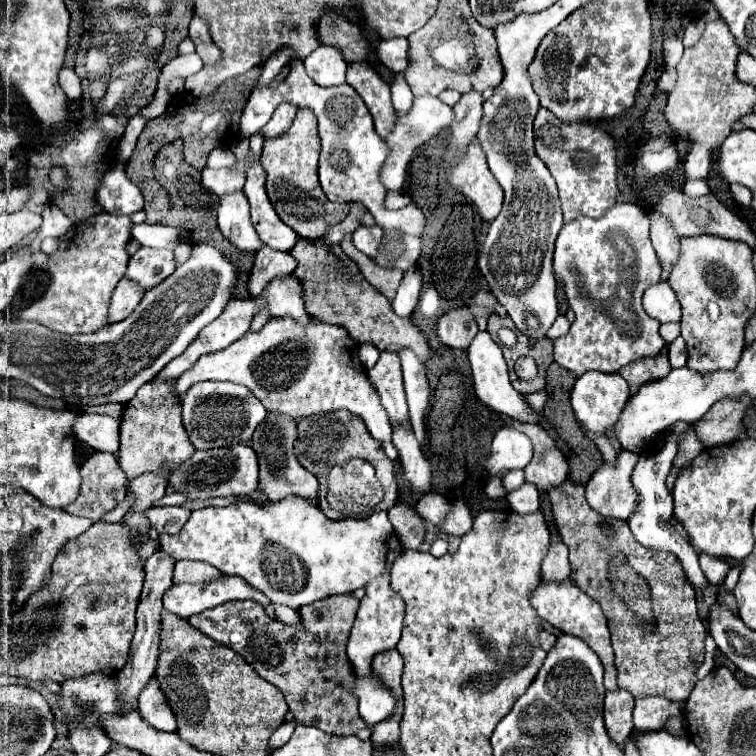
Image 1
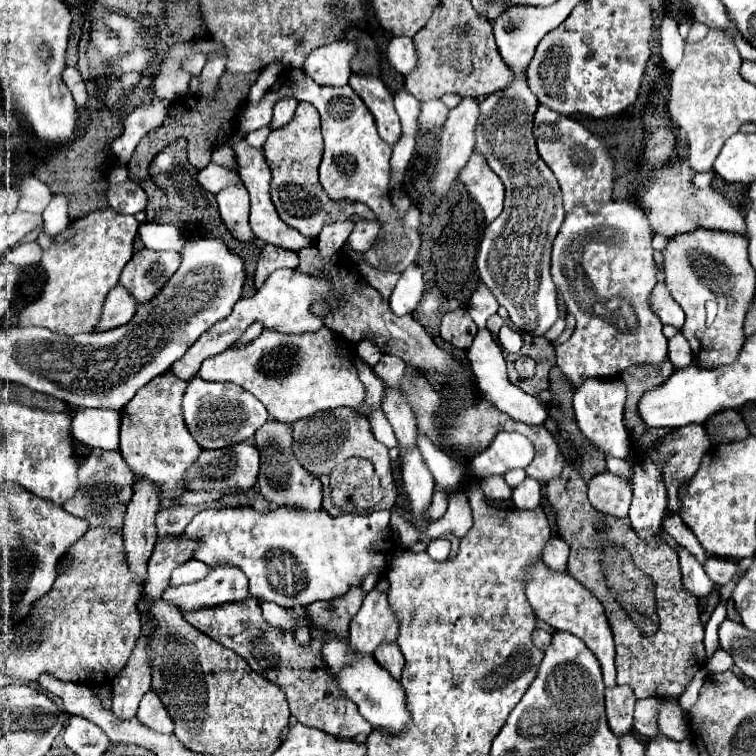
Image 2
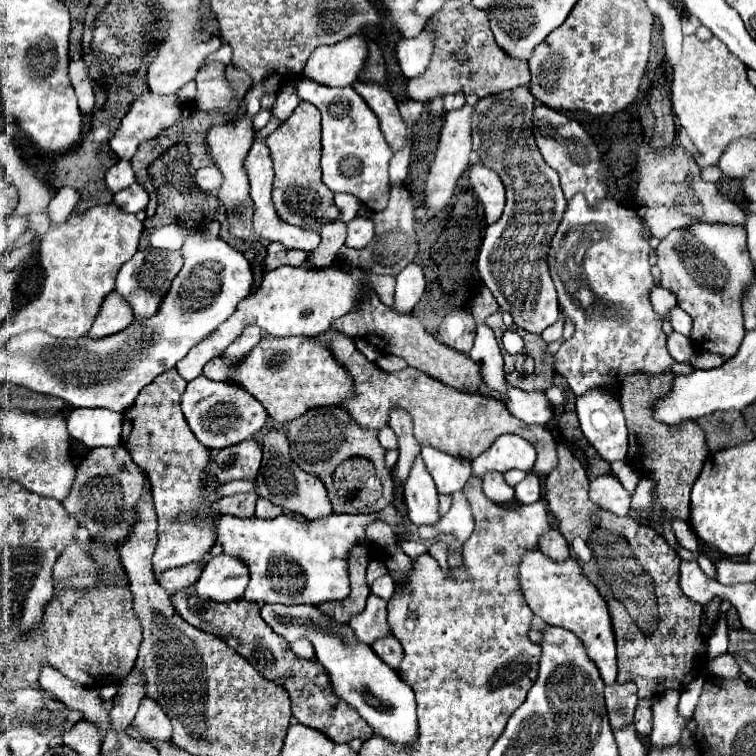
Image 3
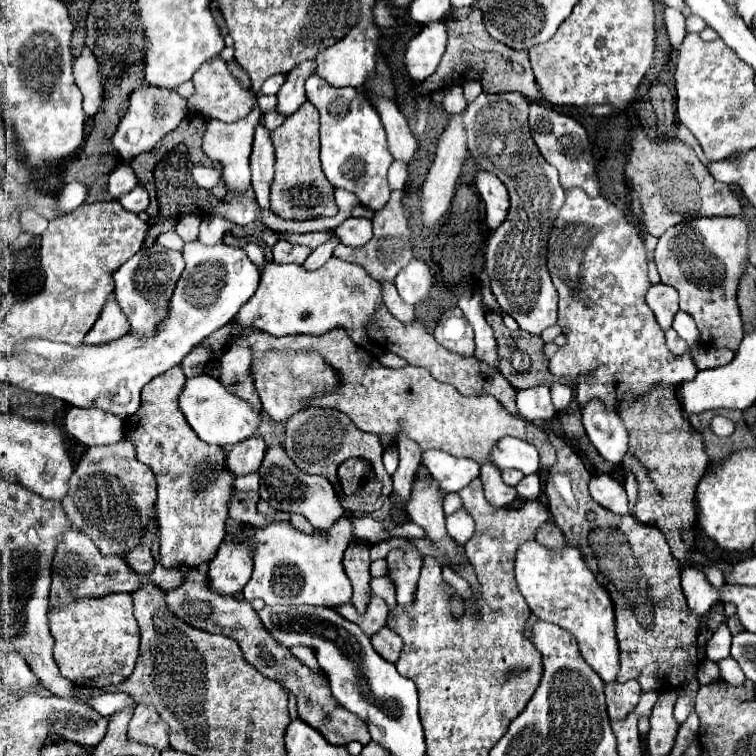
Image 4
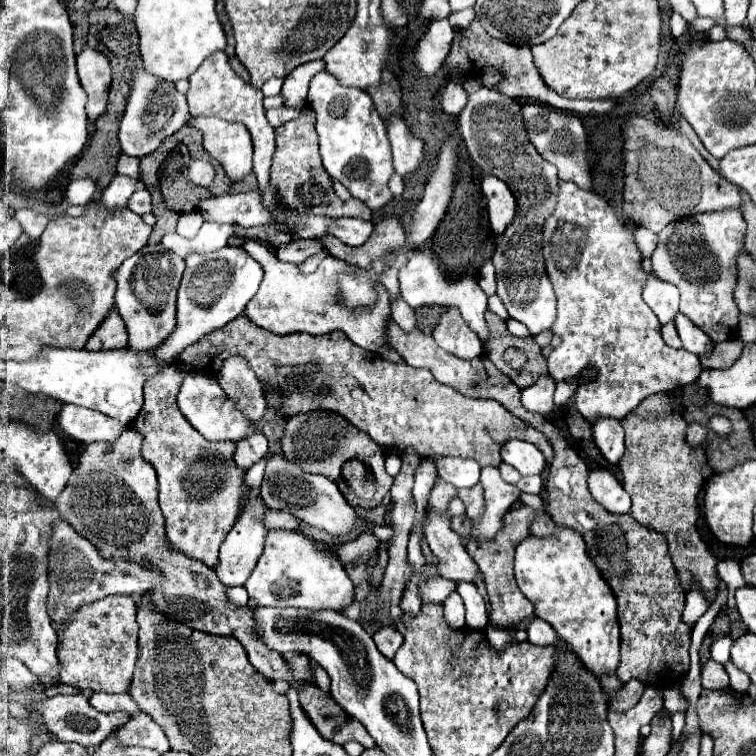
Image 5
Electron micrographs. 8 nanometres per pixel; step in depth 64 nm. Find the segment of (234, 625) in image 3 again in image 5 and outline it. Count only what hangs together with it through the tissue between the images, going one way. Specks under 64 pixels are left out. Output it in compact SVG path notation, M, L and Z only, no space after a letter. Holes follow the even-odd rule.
M124 428L124 432L108 444L88 444L81 454L78 466L74 468L66 488L62 490L62 494L54 500L54 506L60 512L60 518L66 520L80 536L88 538L96 550L100 552L102 558L108 560L132 560L132 562L142 562L144 558L150 562L150 570L160 570L164 574L162 586L154 586L146 592L146 596L152 598L154 608L168 616L170 620L176 622L186 622L188 628L194 630L202 630L208 634L234 634L240 644L246 648L248 652L248 660L250 664L264 674L268 680L286 680L290 682L290 668L284 662L284 656L270 650L256 634L254 634L254 620L252 620L252 610L248 608L236 608L230 604L228 596L226 596L226 588L224 584L220 584L216 572L188 556L182 556L180 552L174 554L172 544L168 544L166 532L164 532L164 514L160 512L158 506L158 482L156 482L156 470L152 468L152 464L146 464L146 460L140 456L140 446L144 442L144 436L140 436L140 432L136 432L134 428ZM316 684L300 688L300 704L324 738L336 744L356 740L364 748L376 748L376 742L372 740L372 736L368 736L368 730L358 720L348 718L344 710L330 696L326 696Z

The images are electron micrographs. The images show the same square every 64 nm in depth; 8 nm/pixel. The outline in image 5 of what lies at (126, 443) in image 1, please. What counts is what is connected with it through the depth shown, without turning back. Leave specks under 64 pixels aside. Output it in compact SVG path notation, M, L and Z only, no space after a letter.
M170 366L148 380L144 384L144 408L130 426L144 434L142 456L158 474L160 508L166 518L166 536L170 544L186 556L214 568L218 548L232 530L250 486L244 484L244 470L236 468L236 462L232 460L236 444L208 442L192 424L188 424L188 420L184 420L184 416L180 416L176 392L184 376L186 374L178 366Z

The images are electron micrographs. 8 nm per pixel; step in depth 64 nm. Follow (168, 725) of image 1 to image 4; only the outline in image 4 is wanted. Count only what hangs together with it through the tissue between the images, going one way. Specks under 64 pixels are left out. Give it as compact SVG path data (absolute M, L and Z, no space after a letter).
M140 704L128 724L128 740L164 750L168 748L168 728L156 710Z

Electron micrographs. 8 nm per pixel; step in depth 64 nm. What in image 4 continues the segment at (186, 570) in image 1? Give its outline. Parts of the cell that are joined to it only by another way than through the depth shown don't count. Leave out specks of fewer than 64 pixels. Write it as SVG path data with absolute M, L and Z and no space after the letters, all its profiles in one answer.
M156 564L154 570L148 574L148 578L162 590L170 590L176 588L180 582L184 582L184 576L180 574L180 570L172 570L172 568L164 568L162 564Z

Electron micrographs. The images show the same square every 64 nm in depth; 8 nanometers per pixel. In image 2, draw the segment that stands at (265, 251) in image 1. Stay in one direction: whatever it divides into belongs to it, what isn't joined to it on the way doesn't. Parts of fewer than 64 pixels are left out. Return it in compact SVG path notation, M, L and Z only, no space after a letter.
M266 244L260 252L258 258L258 270L254 276L256 288L260 288L264 284L264 280L268 278L268 274L272 274L278 268L296 268L298 266L298 254L292 250L282 250L276 248L272 244Z

